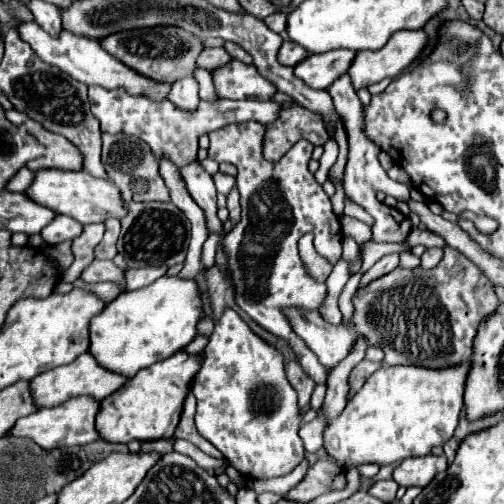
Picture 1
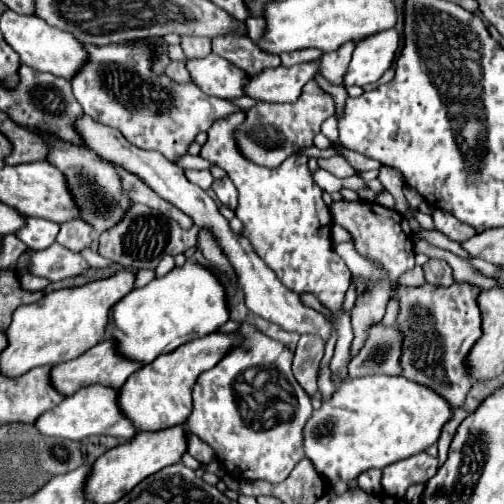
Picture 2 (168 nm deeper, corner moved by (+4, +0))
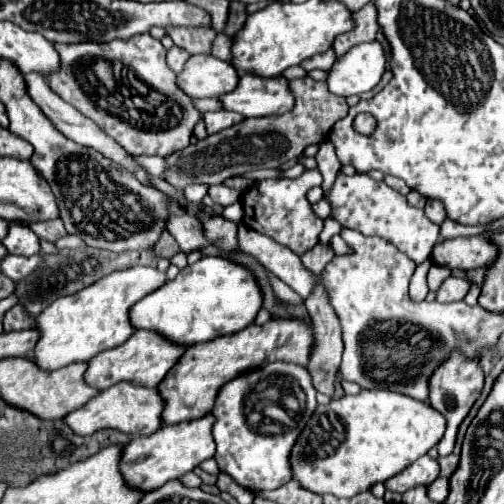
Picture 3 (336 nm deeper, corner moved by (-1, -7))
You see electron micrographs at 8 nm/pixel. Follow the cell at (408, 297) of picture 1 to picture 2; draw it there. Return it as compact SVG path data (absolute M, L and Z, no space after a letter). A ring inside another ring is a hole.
M453 282L449 288L437 288L433 284L423 286L397 286L393 290L393 296L399 300L399 314L395 320L395 328L403 336L403 350L401 350L401 368L403 376L425 384L439 392L447 402L457 408L465 402L465 396L471 388L471 378L465 368L465 358L471 350L471 346L481 336L481 310L477 308L477 296L481 294L479 286L467 284L467 282Z

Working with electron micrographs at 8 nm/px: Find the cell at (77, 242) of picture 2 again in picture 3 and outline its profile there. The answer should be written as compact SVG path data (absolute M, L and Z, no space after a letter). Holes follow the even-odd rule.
M60 217L58 219L42 221L42 223L26 223L26 227L30 227L40 239L48 239L48 241L56 241L58 237L64 237L66 235Z

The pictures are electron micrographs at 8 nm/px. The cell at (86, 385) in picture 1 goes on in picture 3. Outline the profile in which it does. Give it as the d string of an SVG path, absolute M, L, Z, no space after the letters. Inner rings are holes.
M140 329L126 343L122 343L114 349L106 349L106 351L98 353L94 359L90 359L90 365L88 365L88 371L86 371L86 383L96 387L96 389L108 389L108 387L112 387L120 381L132 381L132 383L138 383L138 385L154 387L178 363L178 359L184 355L186 349L188 347L176 345L176 343L164 339L156 331Z

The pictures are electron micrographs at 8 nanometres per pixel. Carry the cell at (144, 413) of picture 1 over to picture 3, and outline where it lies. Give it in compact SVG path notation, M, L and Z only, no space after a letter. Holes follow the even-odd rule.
M270 319L264 325L250 325L238 333L192 345L158 385L160 395L166 399L166 409L162 415L164 425L192 421L208 415L214 407L220 387L246 371L276 361L288 361L306 367L312 355L312 347L314 331L310 323L304 323L302 319Z

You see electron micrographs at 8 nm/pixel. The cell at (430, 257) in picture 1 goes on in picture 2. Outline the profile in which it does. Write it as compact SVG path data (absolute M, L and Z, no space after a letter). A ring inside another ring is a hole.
M427 260L427 264L423 266L425 270L425 280L429 284L435 284L435 286L451 286L455 280L453 280L453 270L451 266L445 262L445 260Z

